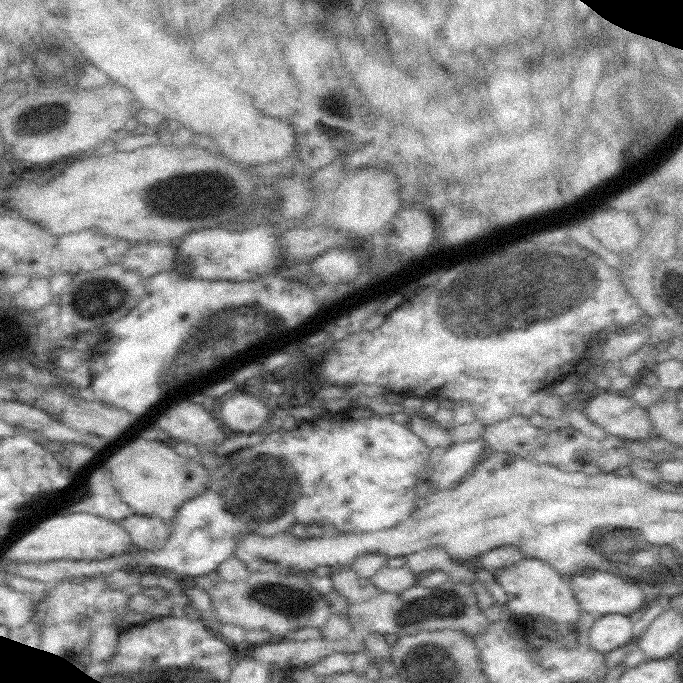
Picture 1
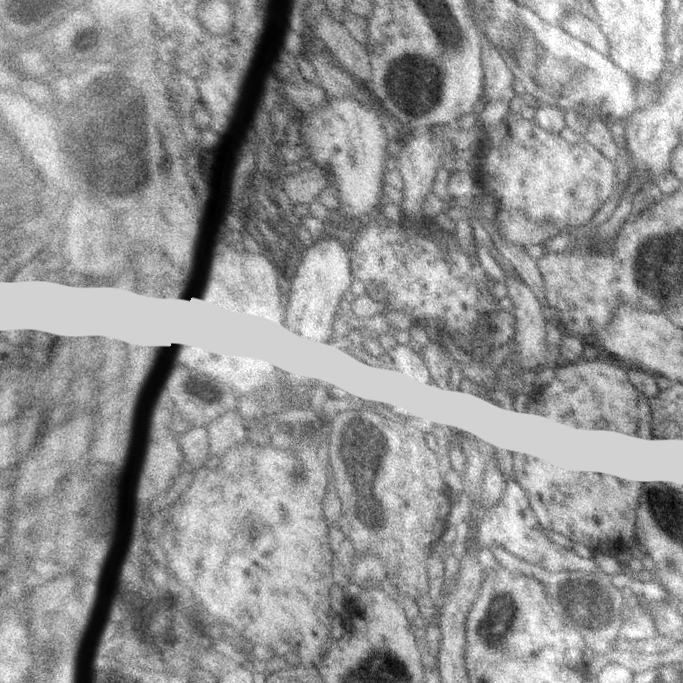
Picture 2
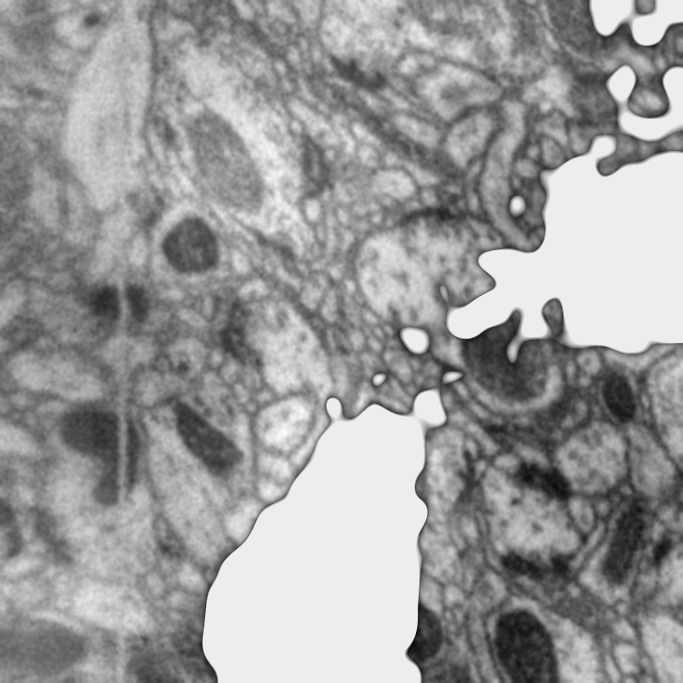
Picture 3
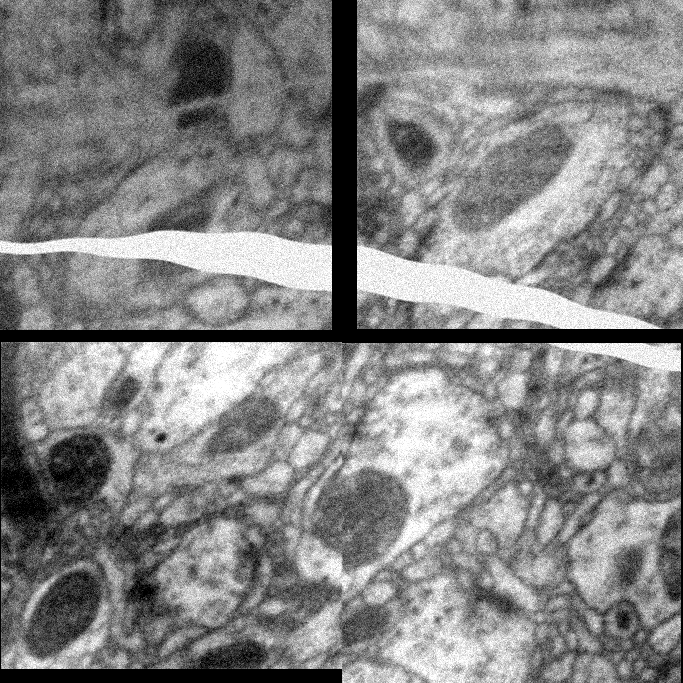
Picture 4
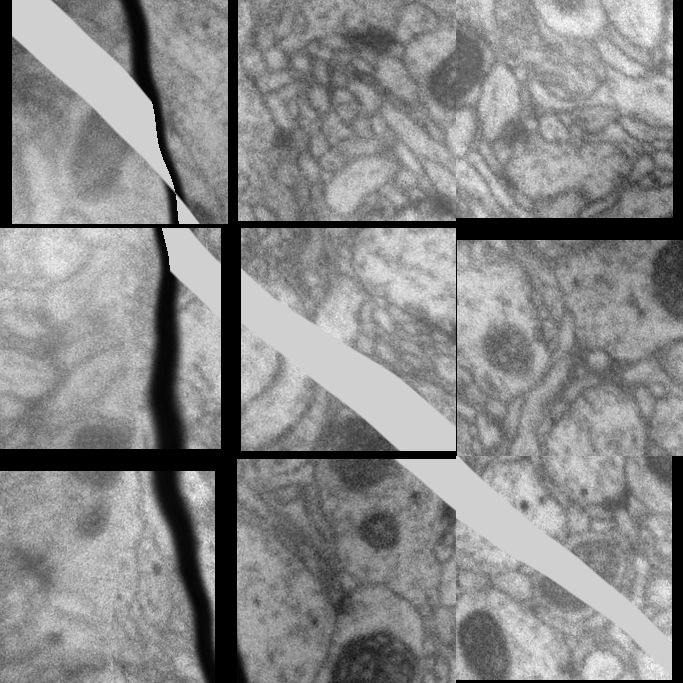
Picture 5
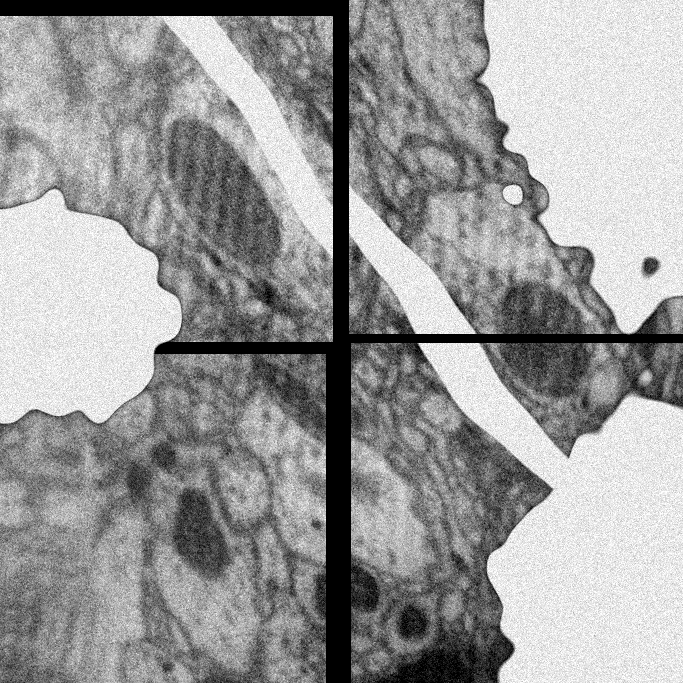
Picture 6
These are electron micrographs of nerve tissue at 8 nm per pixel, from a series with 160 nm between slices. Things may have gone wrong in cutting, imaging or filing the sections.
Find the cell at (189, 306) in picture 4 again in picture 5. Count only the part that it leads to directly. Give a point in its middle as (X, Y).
(336, 323)

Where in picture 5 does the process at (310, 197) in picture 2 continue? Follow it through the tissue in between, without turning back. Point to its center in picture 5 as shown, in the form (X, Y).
(345, 192)

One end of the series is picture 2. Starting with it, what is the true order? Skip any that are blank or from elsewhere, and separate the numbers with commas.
2, 5, 3, 4, 6, 1

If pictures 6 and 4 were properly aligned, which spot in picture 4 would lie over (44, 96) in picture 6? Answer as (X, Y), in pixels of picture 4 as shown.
(570, 5)

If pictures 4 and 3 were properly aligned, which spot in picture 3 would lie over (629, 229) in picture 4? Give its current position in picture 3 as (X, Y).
(312, 58)

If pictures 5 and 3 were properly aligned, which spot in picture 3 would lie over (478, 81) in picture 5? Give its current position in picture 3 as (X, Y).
(482, 108)

